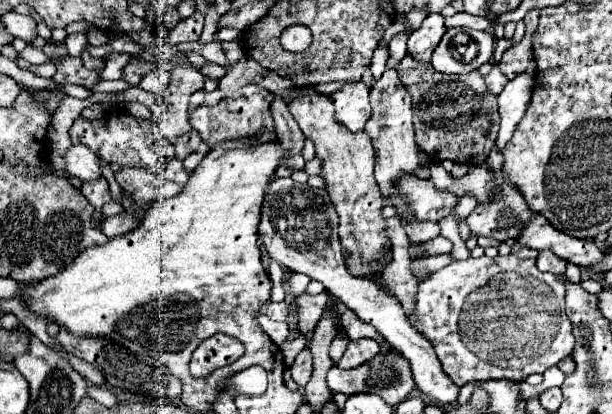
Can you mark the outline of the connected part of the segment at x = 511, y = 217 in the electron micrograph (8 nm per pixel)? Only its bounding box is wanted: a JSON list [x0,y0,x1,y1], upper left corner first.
[467,149,533,241]

